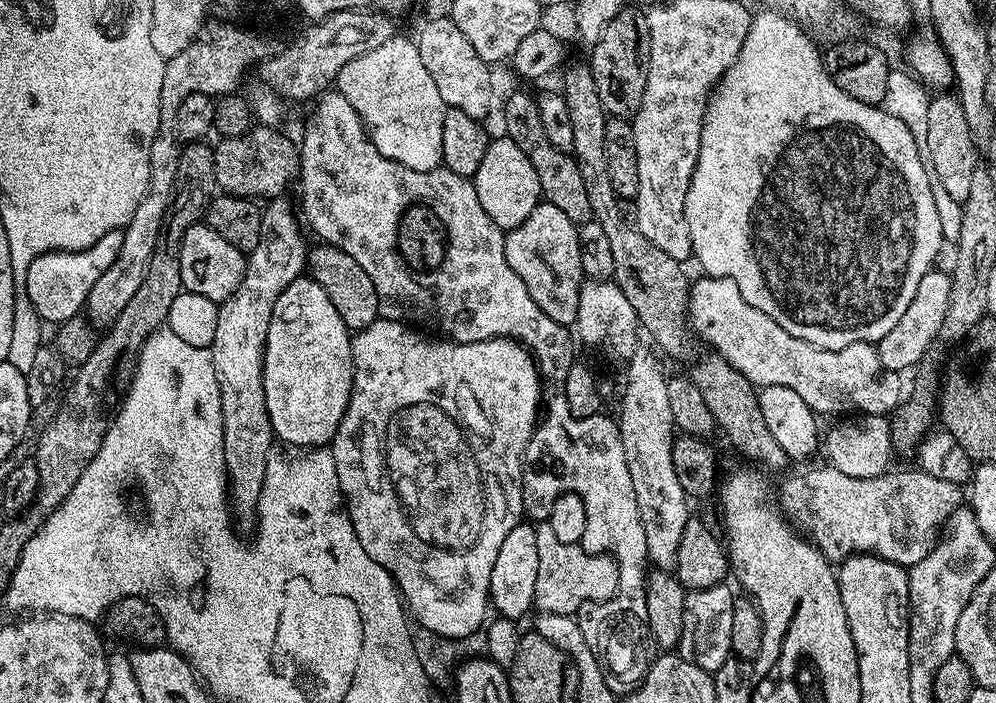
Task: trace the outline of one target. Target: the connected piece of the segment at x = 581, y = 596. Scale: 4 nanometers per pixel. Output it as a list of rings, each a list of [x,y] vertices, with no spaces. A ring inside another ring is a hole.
[[[546,522],[535,525],[538,548],[538,578],[534,586],[535,607],[540,612],[571,616],[589,602],[603,602],[612,597],[620,585],[620,571],[615,566],[600,568],[604,556],[585,552],[579,544],[558,542],[554,530]]]

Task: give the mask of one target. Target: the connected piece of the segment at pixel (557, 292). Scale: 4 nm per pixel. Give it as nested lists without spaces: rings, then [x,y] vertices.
[[[541,202],[530,210],[530,218],[517,228],[504,232],[506,262],[530,290],[530,298],[538,302],[538,310],[554,322],[565,326],[576,323],[580,286],[586,277],[582,270],[582,254],[578,242],[578,226],[558,206]]]

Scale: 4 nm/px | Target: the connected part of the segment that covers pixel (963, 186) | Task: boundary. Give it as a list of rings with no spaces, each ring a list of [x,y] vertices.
[[[936,94],[929,99],[926,110],[926,142],[922,145],[927,163],[938,174],[942,186],[955,200],[964,201],[978,167],[978,147],[966,122],[962,102],[956,94]]]

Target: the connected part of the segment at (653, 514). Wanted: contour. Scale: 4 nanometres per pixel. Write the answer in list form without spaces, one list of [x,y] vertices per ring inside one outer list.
[[[644,346],[637,347],[635,354],[626,361],[628,385],[620,400],[620,437],[622,450],[626,450],[626,467],[630,470],[630,482],[634,482],[634,498],[638,498],[638,514],[642,530],[646,530],[646,550],[649,561],[657,569],[675,569],[678,558],[678,542],[682,542],[682,530],[690,518],[690,497],[682,490],[678,474],[674,474],[672,442],[674,425],[670,414],[670,397],[666,394],[668,376],[655,356]]]

